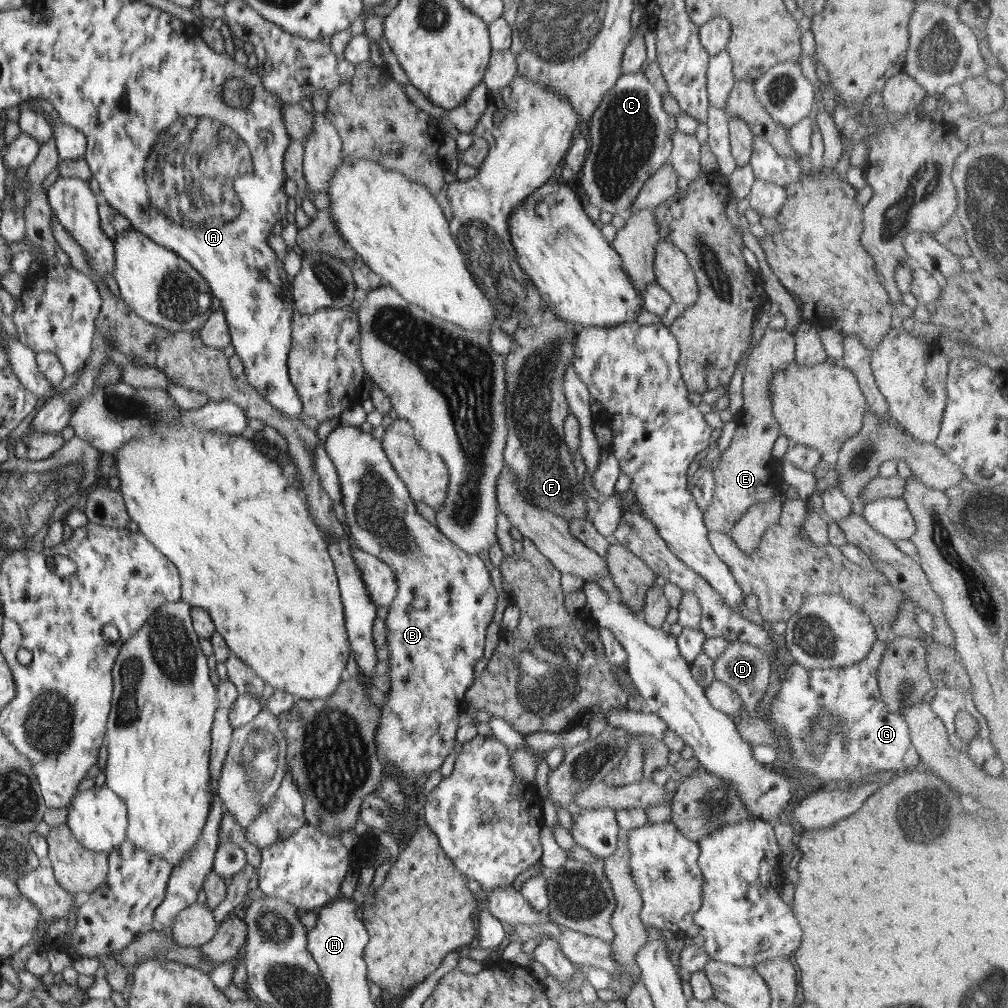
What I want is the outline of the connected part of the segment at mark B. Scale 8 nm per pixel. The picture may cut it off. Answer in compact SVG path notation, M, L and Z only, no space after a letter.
M339 424L323 443L326 454L332 459L340 492L345 518L350 528L352 545L380 558L394 571L398 590L385 620L386 638L389 646L390 669L388 676L392 690L388 701L380 708L375 743L377 750L386 752L388 768L394 768L404 784L415 784L423 774L440 769L446 756L458 741L458 716L465 710L466 691L474 684L474 666L483 657L484 642L488 626L493 622L498 594L492 585L488 568L479 556L462 552L452 544L447 536L440 533L418 512L415 501L410 497L408 488L393 469L385 444L378 441L372 433L363 432L360 426Z

